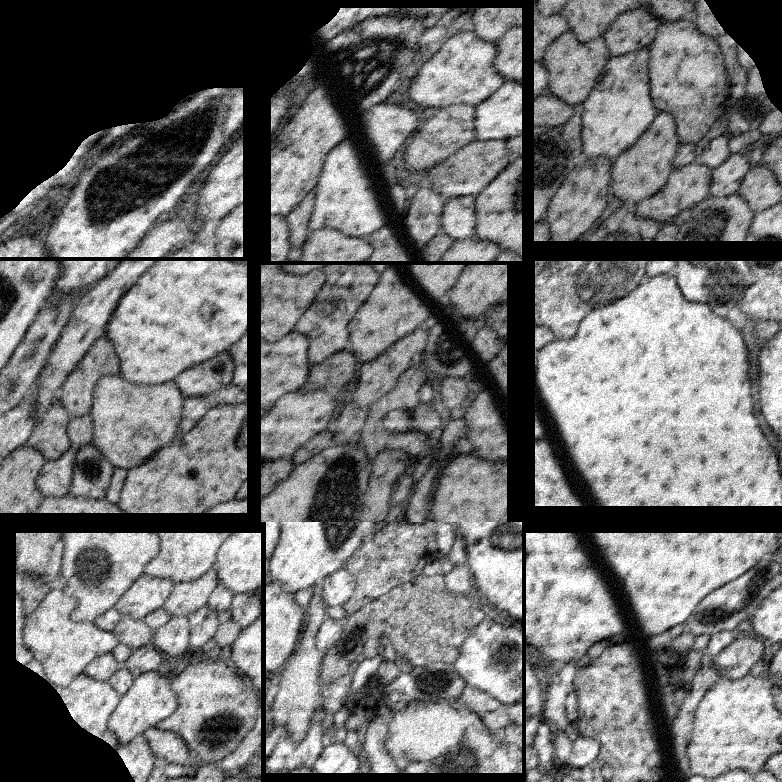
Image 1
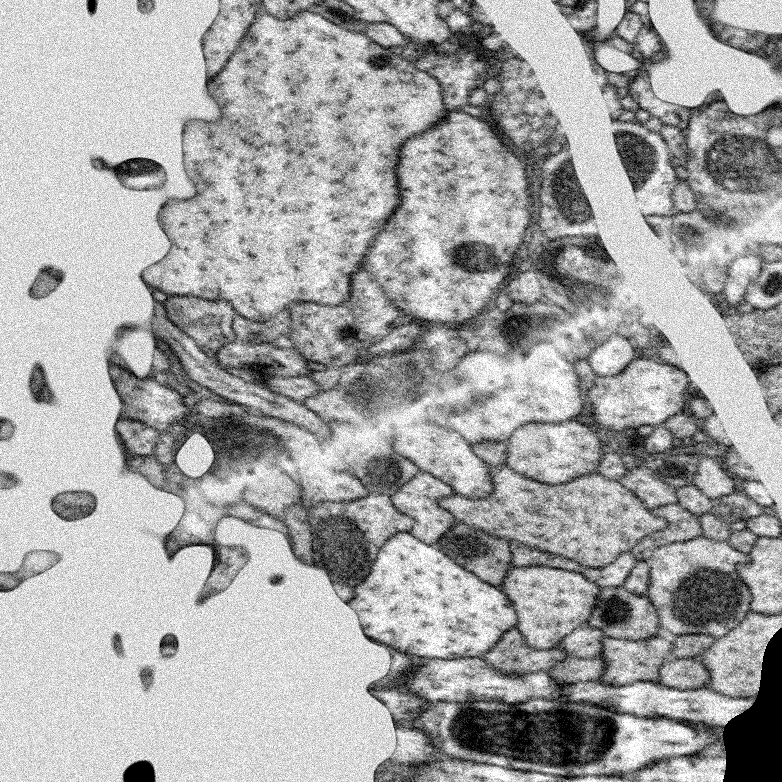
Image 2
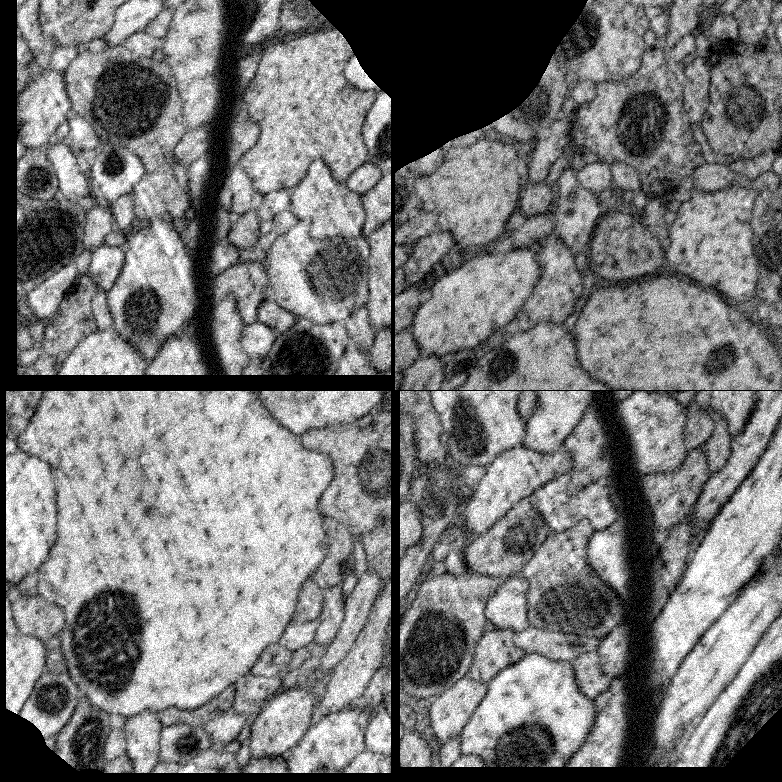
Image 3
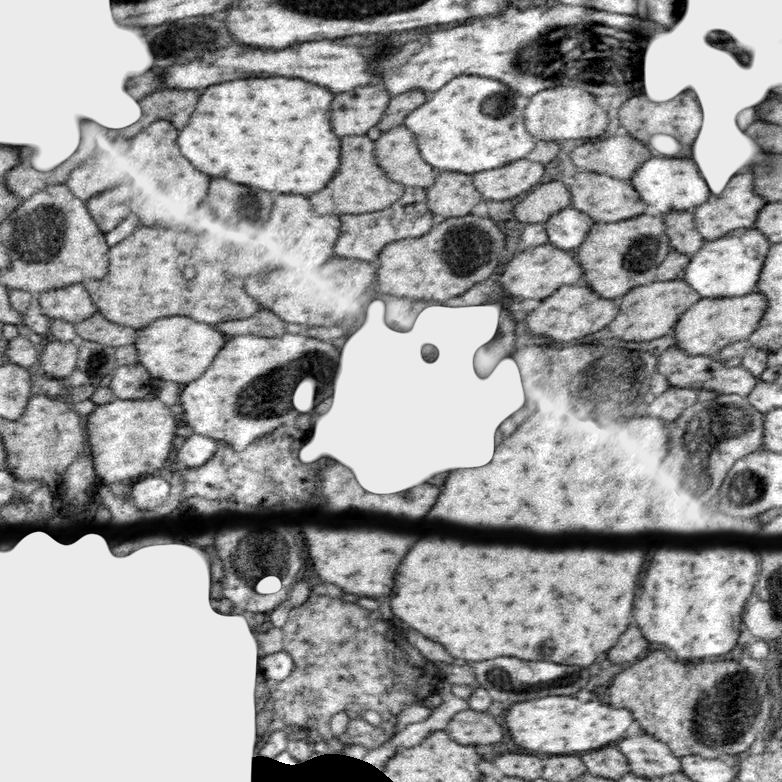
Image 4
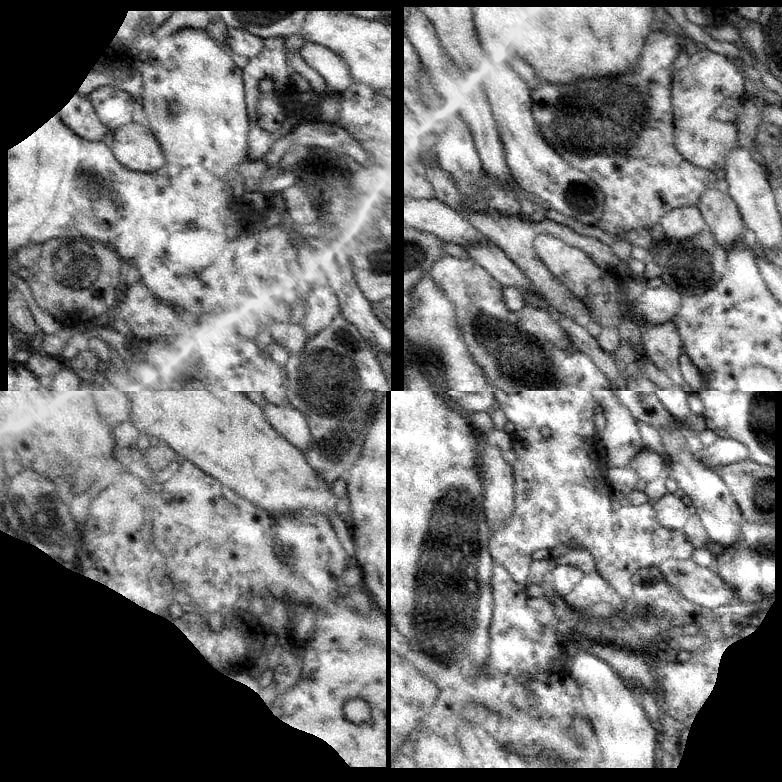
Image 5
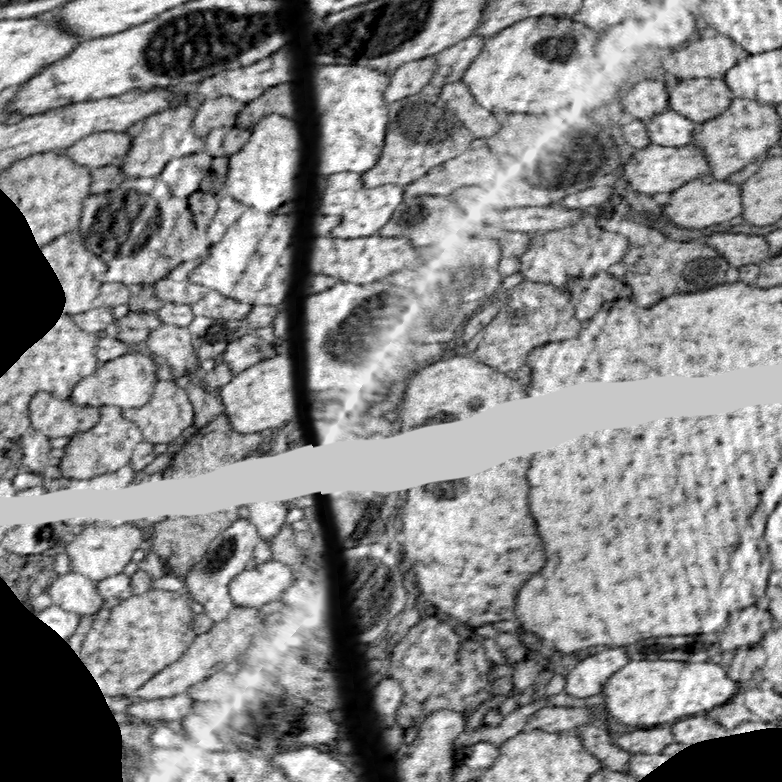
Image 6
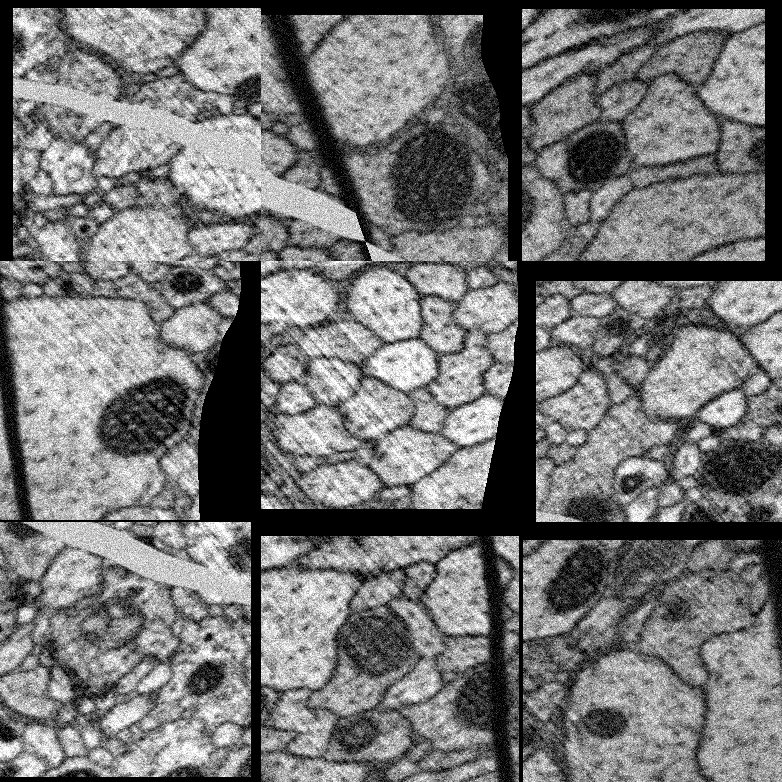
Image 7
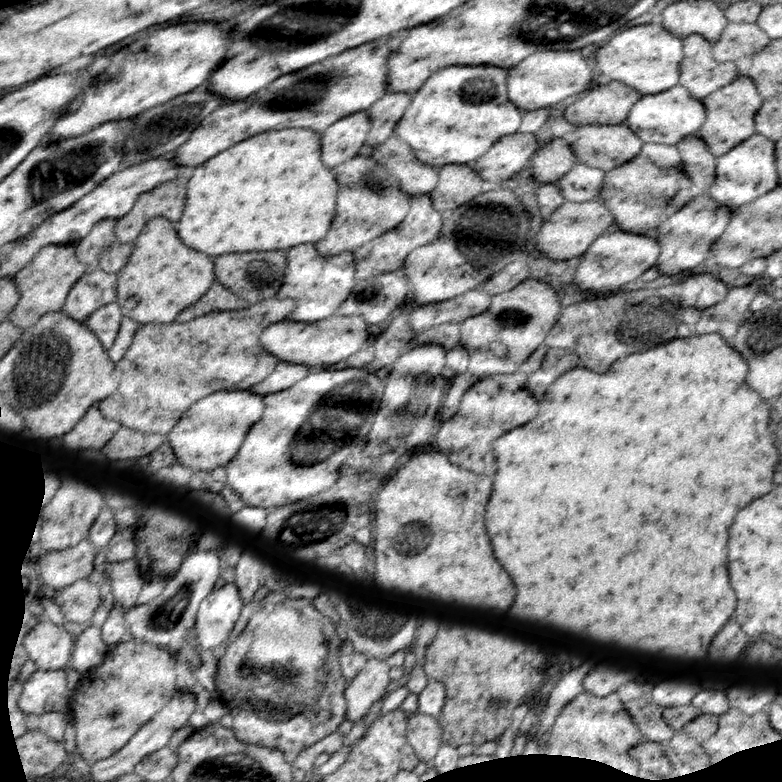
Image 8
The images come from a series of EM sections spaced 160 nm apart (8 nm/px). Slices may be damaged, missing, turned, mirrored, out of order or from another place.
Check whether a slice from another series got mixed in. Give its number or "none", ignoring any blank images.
5

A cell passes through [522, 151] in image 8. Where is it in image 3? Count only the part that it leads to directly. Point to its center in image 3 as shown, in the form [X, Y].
[449, 712]

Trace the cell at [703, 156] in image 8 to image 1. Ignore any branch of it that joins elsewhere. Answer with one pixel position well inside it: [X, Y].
[545, 110]

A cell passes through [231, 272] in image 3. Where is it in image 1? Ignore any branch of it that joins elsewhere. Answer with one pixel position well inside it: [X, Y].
[148, 594]

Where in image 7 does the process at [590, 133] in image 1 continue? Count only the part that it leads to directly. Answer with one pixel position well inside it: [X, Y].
[481, 420]

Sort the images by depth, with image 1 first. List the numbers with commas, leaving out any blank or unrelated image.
1, 4, 8, 6, 2, 7, 3

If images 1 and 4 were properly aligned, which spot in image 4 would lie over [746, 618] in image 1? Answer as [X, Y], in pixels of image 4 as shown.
[522, 702]

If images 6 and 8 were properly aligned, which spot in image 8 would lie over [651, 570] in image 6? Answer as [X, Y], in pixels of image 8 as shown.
[628, 607]

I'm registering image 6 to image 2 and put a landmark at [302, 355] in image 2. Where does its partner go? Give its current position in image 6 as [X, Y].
[555, 279]

